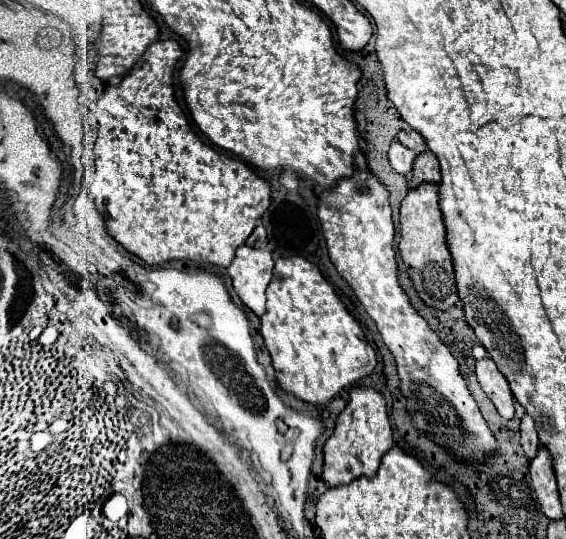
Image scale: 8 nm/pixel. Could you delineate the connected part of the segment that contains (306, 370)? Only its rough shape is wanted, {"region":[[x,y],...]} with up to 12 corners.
{"region":[[279,258],[261,336],[281,388],[327,404],[375,350],[321,270]]}

